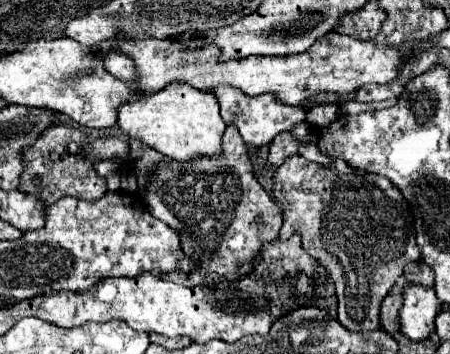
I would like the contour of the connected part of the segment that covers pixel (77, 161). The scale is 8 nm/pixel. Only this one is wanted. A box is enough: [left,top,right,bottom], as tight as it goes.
[19,125,107,205]

